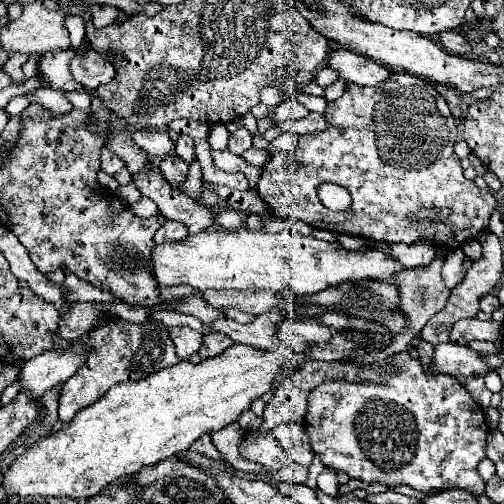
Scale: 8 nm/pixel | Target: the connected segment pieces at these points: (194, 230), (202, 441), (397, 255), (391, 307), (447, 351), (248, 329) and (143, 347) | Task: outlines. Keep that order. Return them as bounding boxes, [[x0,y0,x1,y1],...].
[[133,168,215,234],[191,434,223,460],[387,240,435,266],[299,280,407,334],[431,342,493,406],[207,306,283,350],[59,318,179,424]]

